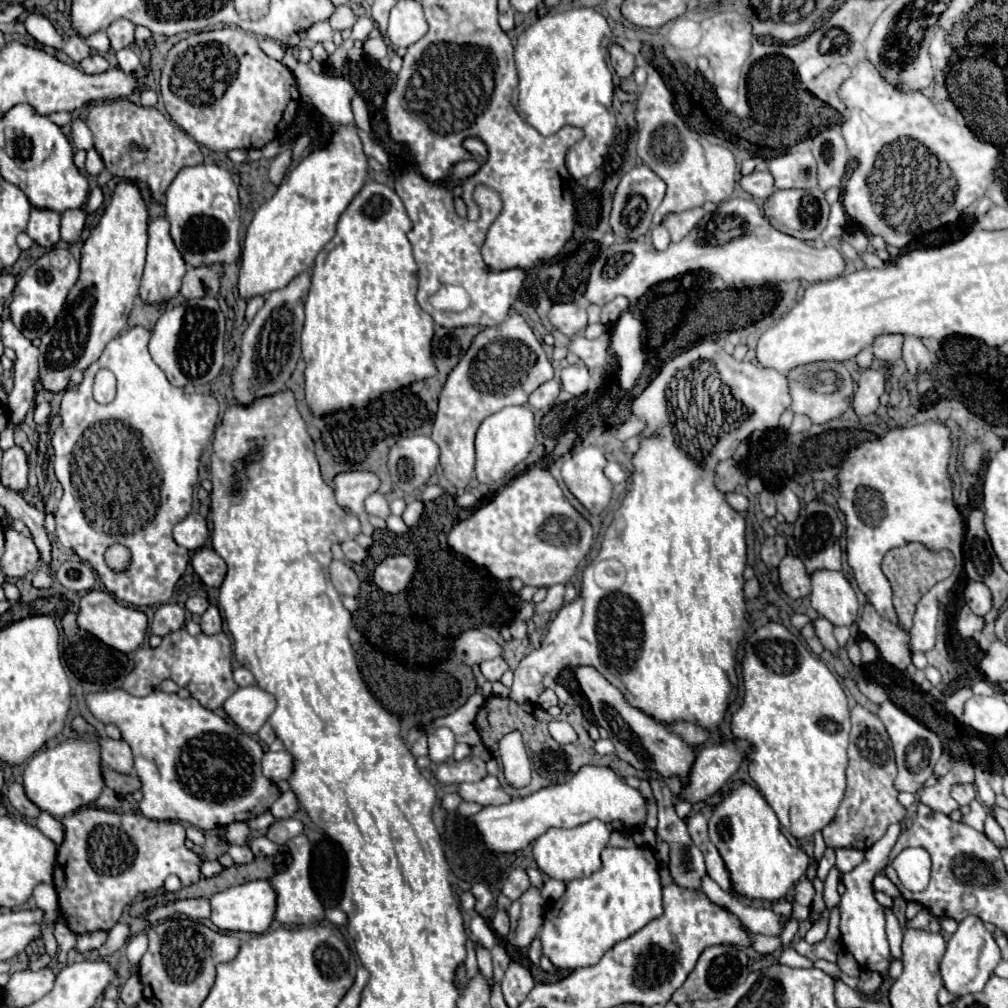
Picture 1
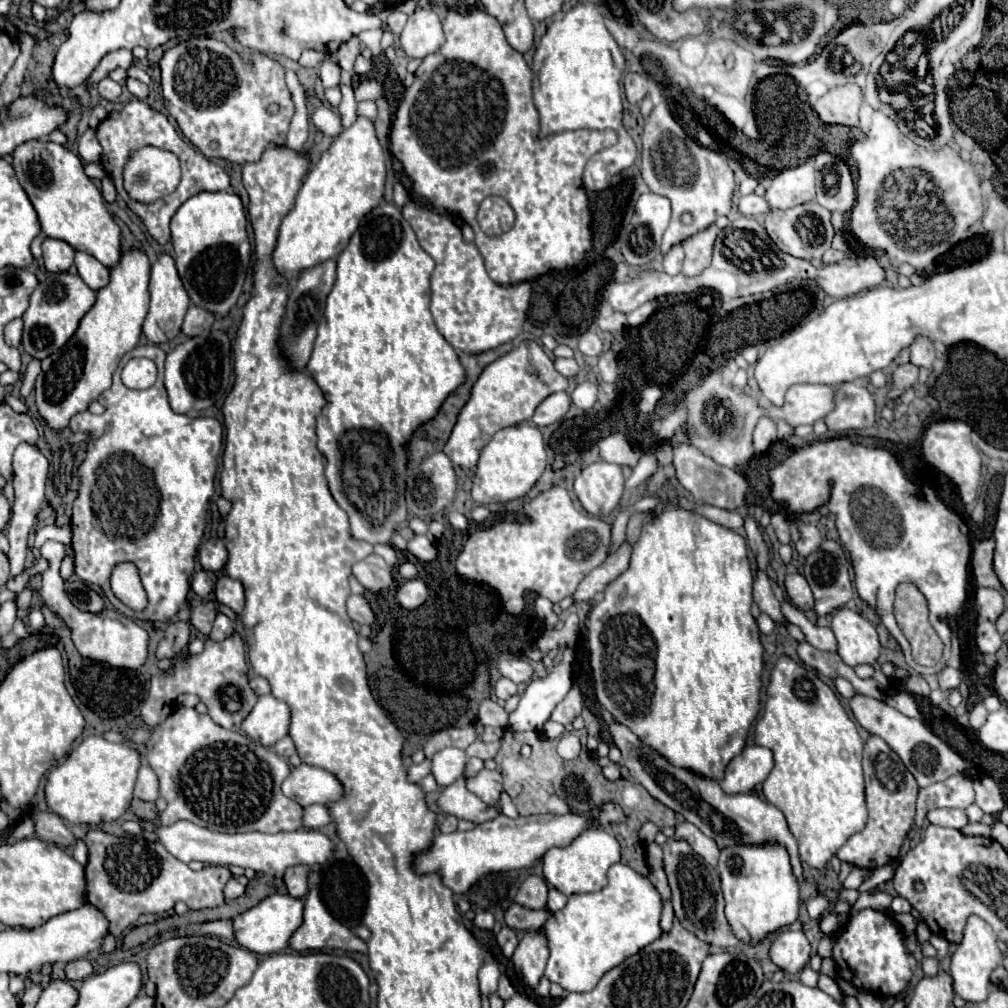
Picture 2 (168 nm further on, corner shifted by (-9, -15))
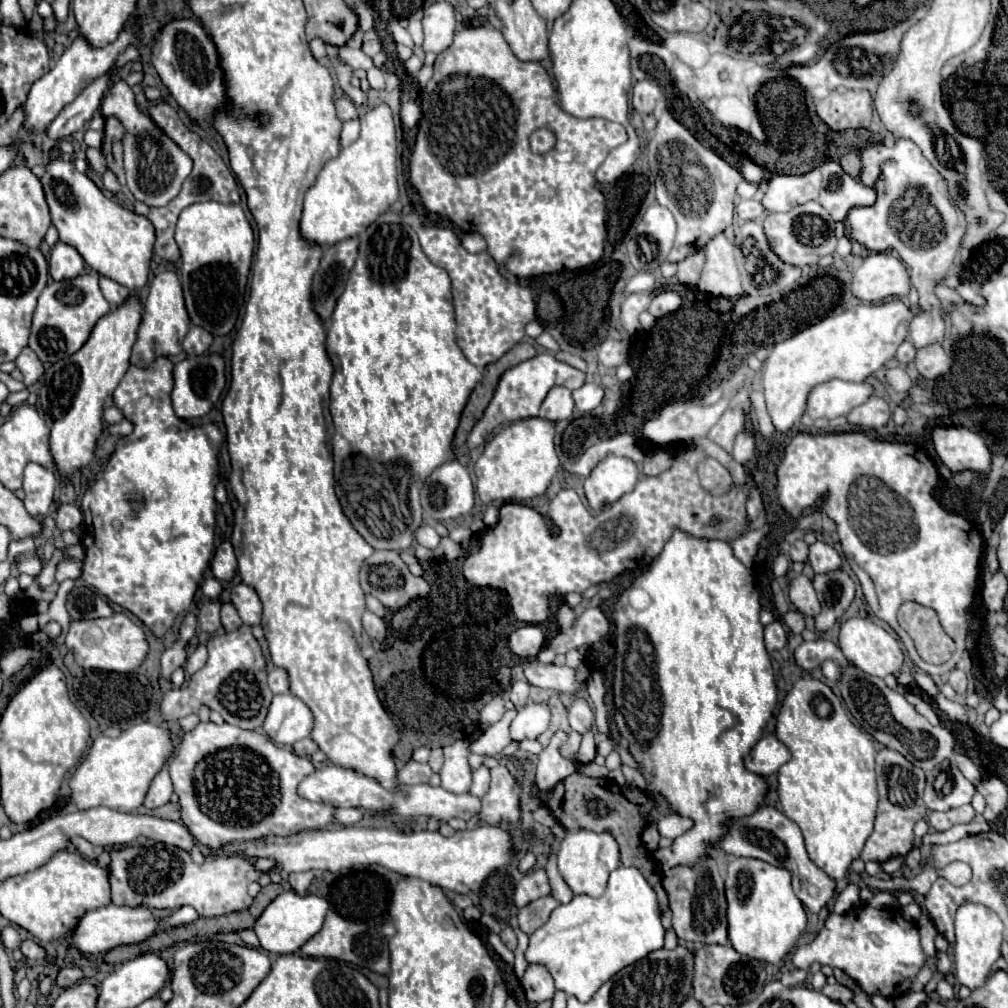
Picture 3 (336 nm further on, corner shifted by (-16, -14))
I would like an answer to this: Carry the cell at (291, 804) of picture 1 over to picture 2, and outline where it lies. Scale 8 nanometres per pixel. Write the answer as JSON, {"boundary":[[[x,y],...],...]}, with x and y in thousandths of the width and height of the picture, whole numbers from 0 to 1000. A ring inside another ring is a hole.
{"boundary":[[[309,798],[301,802],[301,819],[303,821],[320,821],[328,815],[328,810],[320,798]]]}

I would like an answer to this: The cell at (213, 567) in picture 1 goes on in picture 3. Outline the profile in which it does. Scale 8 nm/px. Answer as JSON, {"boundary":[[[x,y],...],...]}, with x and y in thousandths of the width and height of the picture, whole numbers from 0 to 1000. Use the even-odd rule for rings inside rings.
{"boundary":[[[242,578],[230,582],[228,586],[228,594],[232,598],[232,602],[236,604],[242,620],[258,620],[258,612],[260,612],[260,598],[258,592],[254,590],[254,586]]]}

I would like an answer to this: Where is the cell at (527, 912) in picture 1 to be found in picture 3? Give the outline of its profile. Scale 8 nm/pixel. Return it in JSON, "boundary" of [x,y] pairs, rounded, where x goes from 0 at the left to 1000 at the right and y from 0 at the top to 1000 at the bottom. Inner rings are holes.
{"boundary":[[[526,957],[522,961],[520,971],[518,971],[518,979],[520,979],[520,985],[522,985],[522,991],[524,991],[526,999],[548,991],[550,983],[552,983],[548,967],[538,957]]]}

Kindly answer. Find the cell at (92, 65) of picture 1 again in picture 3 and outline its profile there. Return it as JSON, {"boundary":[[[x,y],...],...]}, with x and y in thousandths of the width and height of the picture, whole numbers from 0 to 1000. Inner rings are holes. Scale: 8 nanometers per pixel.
{"boundary":[[[115,78],[107,88],[101,100],[101,112],[103,116],[119,118],[123,126],[123,136],[121,136],[123,168],[125,168],[125,184],[131,189],[131,193],[137,199],[151,205],[167,203],[179,191],[183,178],[188,174],[190,158],[163,130],[159,130],[159,126],[155,126],[155,122],[151,122],[151,118],[145,112],[137,108],[133,92],[123,78]]]}

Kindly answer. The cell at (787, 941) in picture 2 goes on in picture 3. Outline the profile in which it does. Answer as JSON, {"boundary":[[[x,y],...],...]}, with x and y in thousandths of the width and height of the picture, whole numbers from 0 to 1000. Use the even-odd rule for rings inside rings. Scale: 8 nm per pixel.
{"boundary":[[[863,898],[849,900],[841,906],[825,906],[819,918],[802,938],[790,939],[786,955],[792,961],[802,961],[806,955],[837,961],[861,987],[877,987],[881,991],[895,989],[903,983],[915,957],[921,953],[913,938],[911,922],[897,912],[893,904],[867,902]]]}

